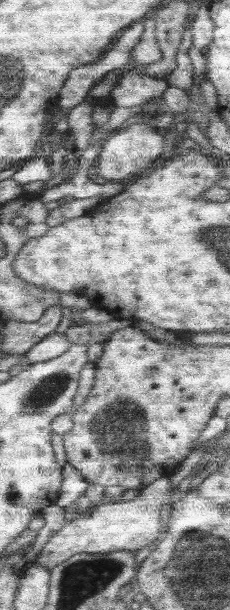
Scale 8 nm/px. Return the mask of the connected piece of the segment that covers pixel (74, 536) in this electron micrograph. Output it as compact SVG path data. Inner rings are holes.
M164 476L145 486L133 500L113 503L101 502L83 511L81 516L66 522L49 540L33 563L41 563L51 572L54 566L79 553L105 554L117 550L138 553L145 546L157 542L161 532L161 506L172 503L184 493L184 485L172 487Z

